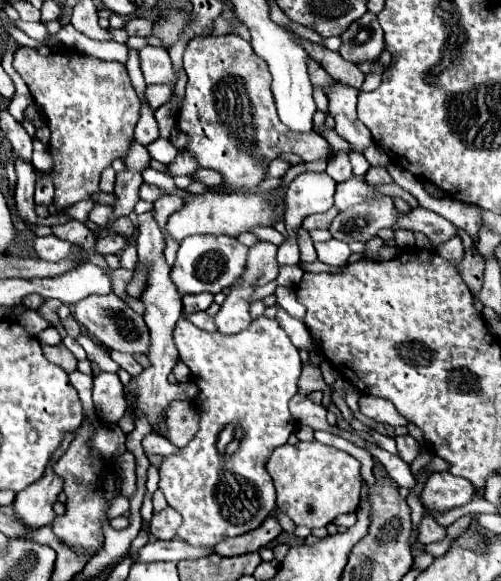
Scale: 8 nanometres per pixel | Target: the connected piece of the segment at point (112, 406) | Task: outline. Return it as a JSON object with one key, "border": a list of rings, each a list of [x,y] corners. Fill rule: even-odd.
{"border":[[[99,373],[93,377],[93,403],[101,421],[117,423],[123,417],[127,399],[117,373]]]}

